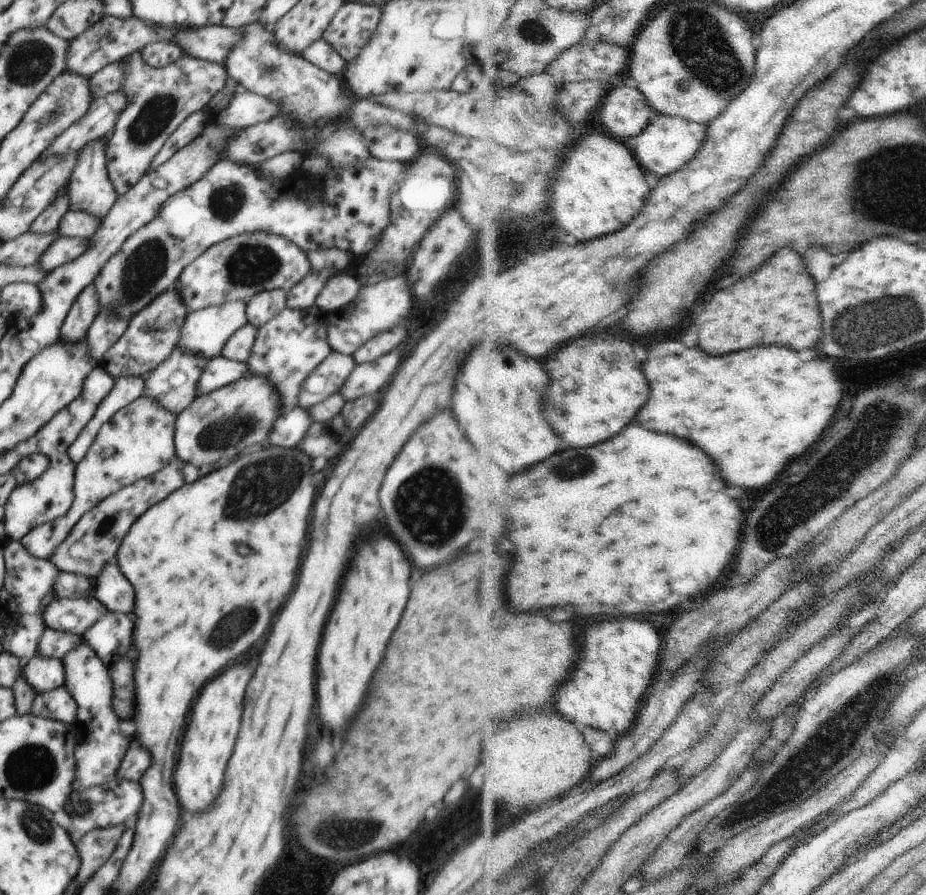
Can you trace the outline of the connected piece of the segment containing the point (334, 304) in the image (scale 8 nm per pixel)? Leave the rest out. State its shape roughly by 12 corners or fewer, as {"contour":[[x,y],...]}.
{"contour":[[336,274],[315,304],[326,311],[348,310],[361,285],[354,274]]}

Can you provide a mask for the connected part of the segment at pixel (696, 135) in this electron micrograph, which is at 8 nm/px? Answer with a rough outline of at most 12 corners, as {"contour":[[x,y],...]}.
{"contour":[[662,115],[636,142],[640,164],[660,178],[684,168],[710,124]]}

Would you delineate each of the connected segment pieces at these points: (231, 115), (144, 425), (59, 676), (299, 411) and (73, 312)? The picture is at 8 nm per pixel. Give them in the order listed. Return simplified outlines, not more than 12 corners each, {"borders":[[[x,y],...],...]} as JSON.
{"borders":[[[239,87],[216,124],[242,128],[279,116],[264,96]],[[140,396],[76,465],[70,510],[20,544],[49,559],[94,506],[175,457],[177,415]],[[39,654],[22,674],[38,693],[65,684],[62,659]],[[292,406],[274,420],[266,444],[297,446],[312,426],[306,409]],[[94,284],[74,300],[61,328],[64,344],[80,342],[100,310]]]}

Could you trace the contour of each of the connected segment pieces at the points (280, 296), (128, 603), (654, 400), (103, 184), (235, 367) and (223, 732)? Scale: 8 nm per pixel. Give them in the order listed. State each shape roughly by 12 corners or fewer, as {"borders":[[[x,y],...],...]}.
{"borders":[[[283,290],[259,292],[246,305],[257,329],[287,307]],[[117,562],[94,580],[93,596],[109,612],[131,615],[134,590]],[[758,346],[650,352],[638,422],[702,444],[734,486],[812,454],[846,386]],[[107,138],[78,150],[68,198],[102,220],[119,197],[107,170]],[[222,354],[204,367],[196,386],[202,396],[249,374],[247,363]],[[232,666],[192,706],[178,802],[206,810],[224,784],[250,672]]]}

